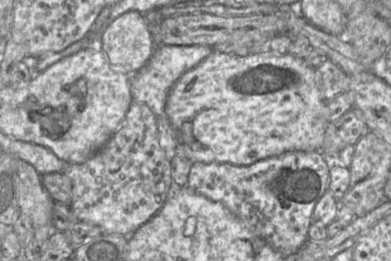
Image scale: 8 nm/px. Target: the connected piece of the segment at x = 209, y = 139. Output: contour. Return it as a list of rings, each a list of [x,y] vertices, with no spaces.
[[[212,50],[201,63],[178,79],[167,98],[166,114],[177,134],[178,154],[193,163],[249,166],[289,151],[321,151],[329,121],[315,69],[289,53],[238,56]]]

